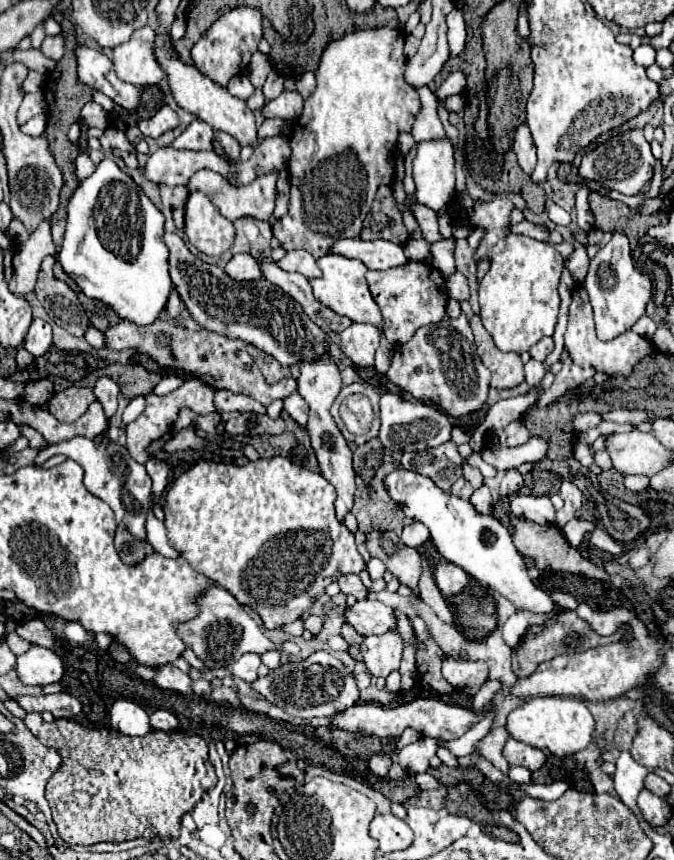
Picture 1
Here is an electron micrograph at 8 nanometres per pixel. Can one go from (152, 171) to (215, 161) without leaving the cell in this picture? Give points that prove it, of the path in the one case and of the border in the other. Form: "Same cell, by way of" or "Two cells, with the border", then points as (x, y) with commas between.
Same cell, by way of (183, 162)

